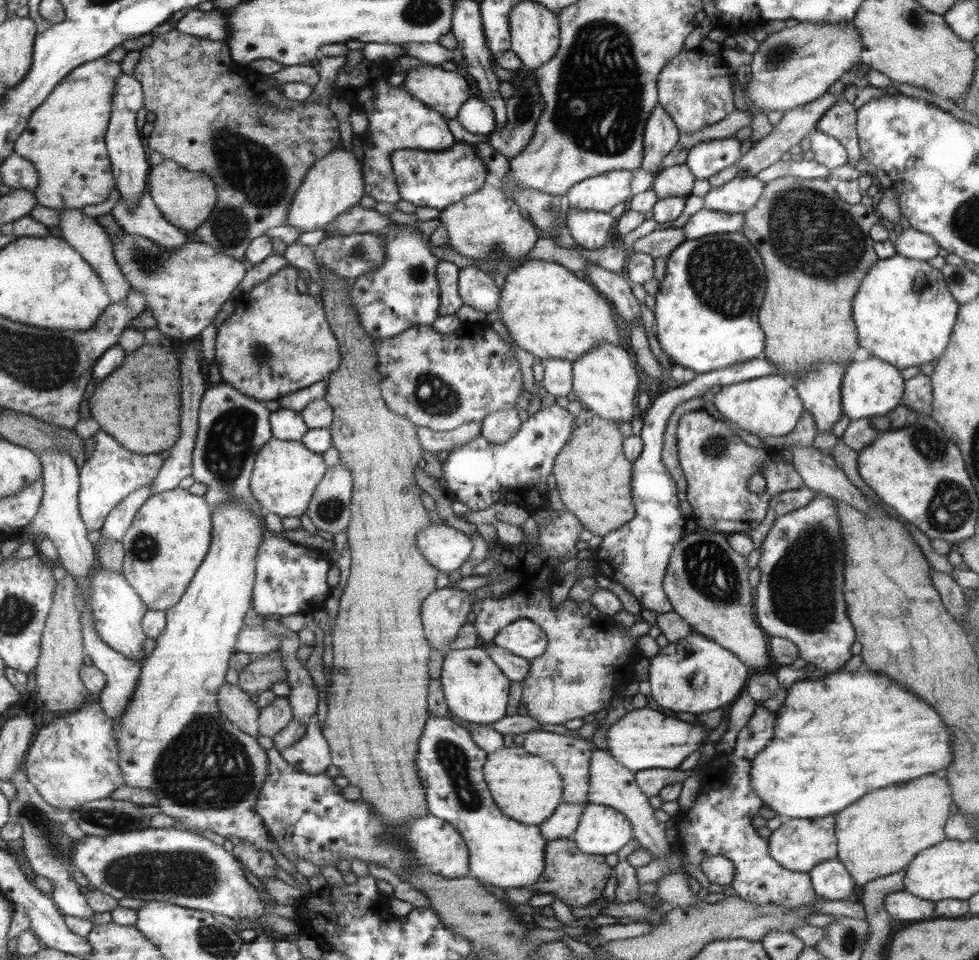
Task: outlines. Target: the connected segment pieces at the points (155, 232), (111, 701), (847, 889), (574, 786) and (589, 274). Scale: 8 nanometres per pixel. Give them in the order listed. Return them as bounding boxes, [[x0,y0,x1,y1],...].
[[110,192,188,251],[82,610,143,722],[809,859,859,900],[524,731,595,803],[585,264,642,326]]

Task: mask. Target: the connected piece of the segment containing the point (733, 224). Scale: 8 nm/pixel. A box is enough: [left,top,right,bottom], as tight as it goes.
[683,208,744,242]

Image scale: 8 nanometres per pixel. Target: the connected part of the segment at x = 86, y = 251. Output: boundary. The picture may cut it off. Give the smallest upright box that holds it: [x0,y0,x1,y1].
[58,208,132,304]

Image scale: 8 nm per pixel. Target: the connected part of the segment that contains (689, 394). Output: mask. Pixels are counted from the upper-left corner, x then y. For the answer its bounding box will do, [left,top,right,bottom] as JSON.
[591,356,779,615]

